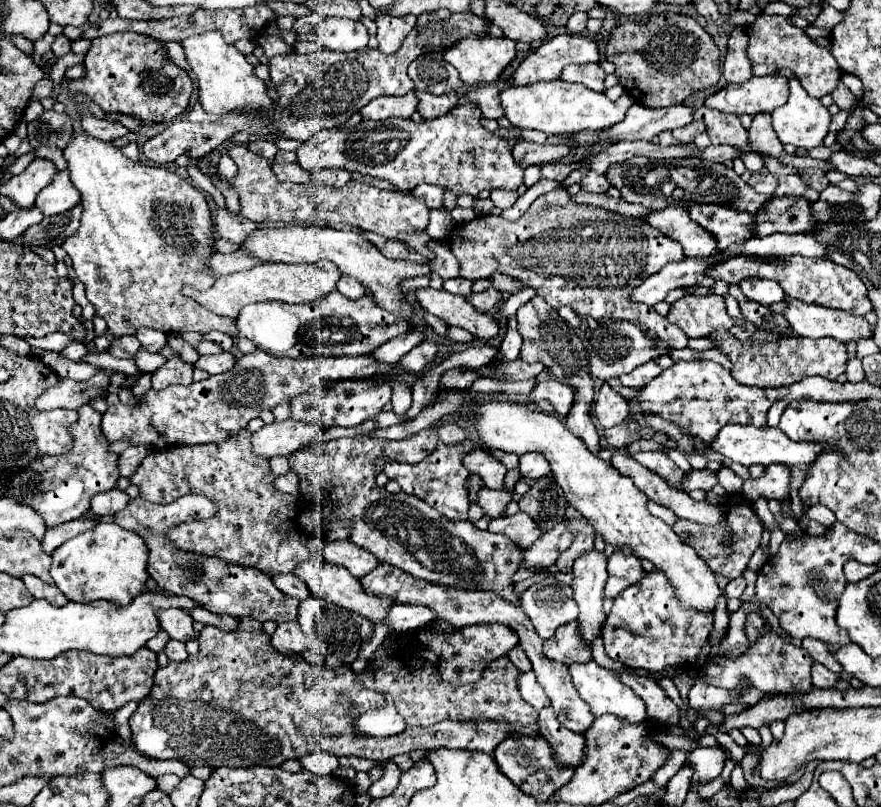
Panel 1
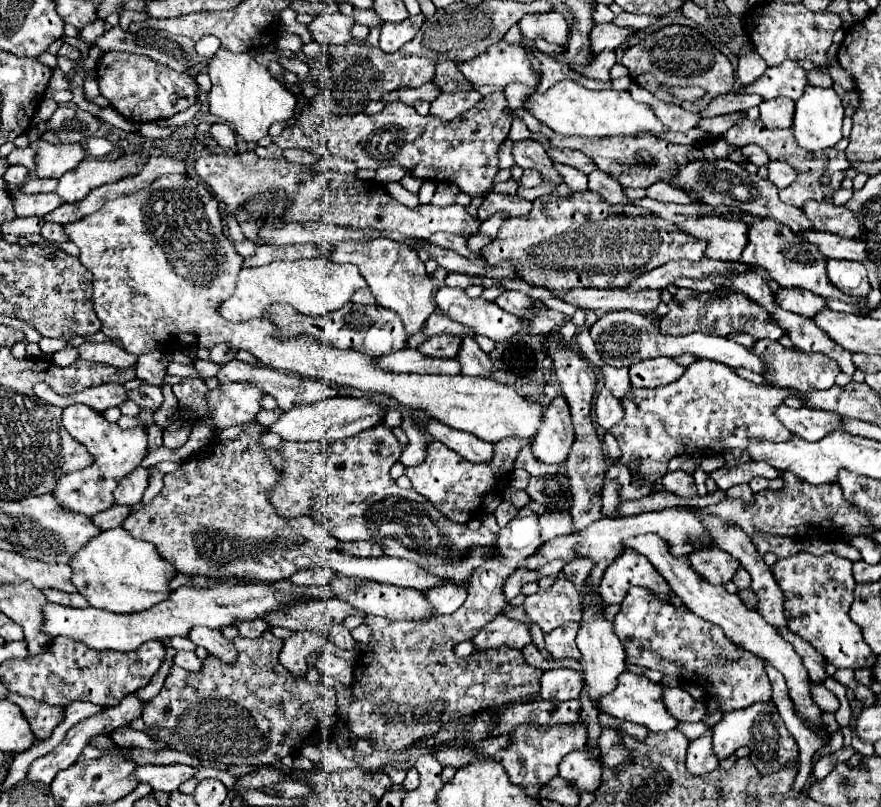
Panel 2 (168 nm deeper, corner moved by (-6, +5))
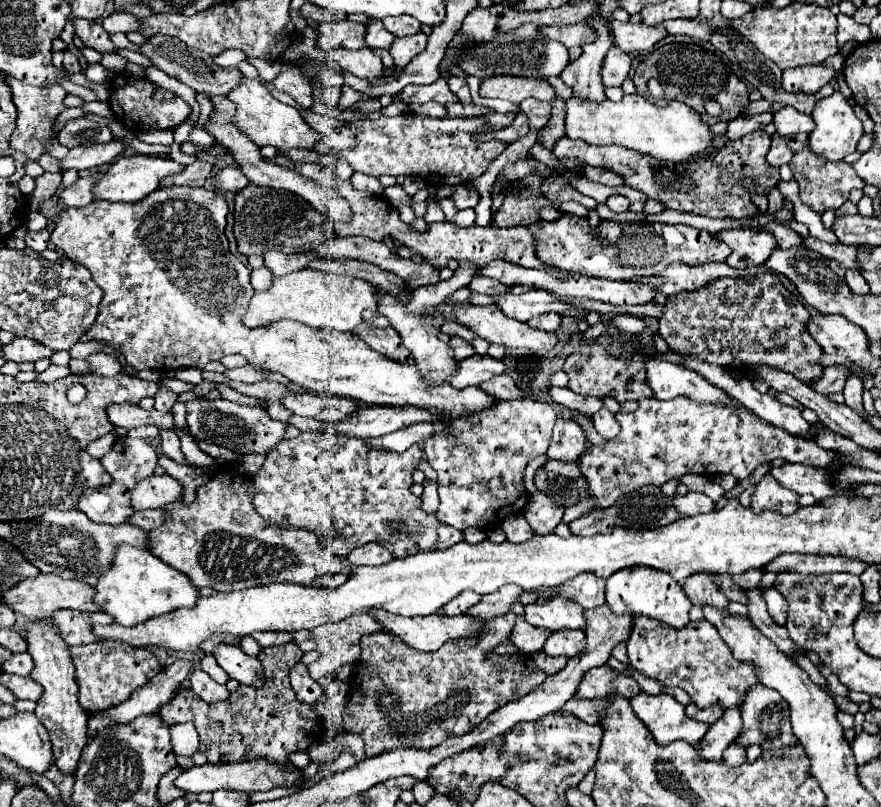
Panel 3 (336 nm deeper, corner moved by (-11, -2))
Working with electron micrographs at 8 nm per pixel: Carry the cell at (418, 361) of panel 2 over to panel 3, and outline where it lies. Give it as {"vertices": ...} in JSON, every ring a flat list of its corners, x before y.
{"vertices":[[473,355,473,357,467,357,457,363,457,371,455,371,455,375,449,377,449,383,453,387,479,385,479,383,491,379,491,375,499,375,499,373,505,373,503,361,497,361,487,355]]}

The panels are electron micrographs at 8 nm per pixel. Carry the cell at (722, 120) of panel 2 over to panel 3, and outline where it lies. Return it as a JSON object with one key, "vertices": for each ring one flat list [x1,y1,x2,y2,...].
{"vertices":[[761,113,761,115,755,115,755,117,737,117,737,119,731,119,727,121,727,131,725,131,725,137,729,141,737,141,741,139,743,135,749,135,757,129,761,129,763,125,771,123,773,121,773,115,771,113]]}

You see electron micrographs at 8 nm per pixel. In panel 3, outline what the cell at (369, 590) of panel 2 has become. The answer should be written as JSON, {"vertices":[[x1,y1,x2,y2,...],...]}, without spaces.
{"vertices":[[369,611,387,631,399,635,407,645,419,651,437,651,449,639,471,637,479,633,479,623,469,615,443,617,439,613,425,617,401,617,389,611]]}

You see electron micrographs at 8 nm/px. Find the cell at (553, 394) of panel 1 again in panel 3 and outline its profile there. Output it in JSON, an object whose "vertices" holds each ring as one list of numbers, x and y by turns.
{"vertices":[[559,417,553,429,553,439,547,455,549,459,557,461,579,461,585,451,585,441,585,433,575,421]]}

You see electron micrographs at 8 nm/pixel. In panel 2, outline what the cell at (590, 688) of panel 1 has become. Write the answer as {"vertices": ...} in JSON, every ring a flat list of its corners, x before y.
{"vertices":[[628,670,620,674,616,690,602,698,602,712,610,714,614,718,620,718,620,720,642,724,652,732,668,732,668,730,674,730,678,726,678,720,674,720,674,716,670,716,666,712,666,706,662,700,662,686,652,682,646,676,638,676,638,674,632,674]]}

